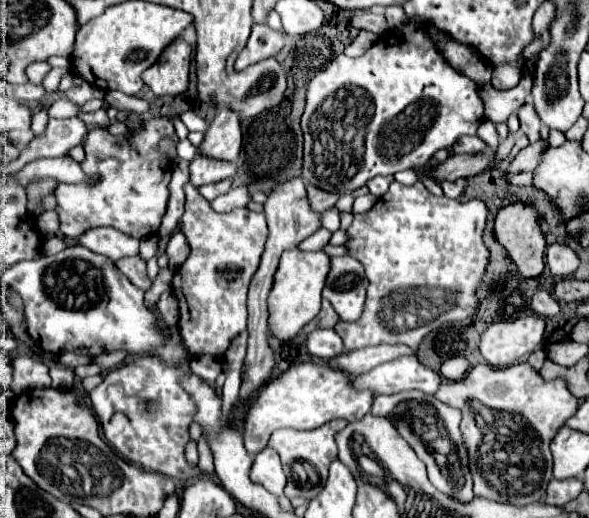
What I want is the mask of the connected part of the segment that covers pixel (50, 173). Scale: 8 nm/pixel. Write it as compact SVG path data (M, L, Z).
M57 157L57 159L41 159L33 161L31 165L25 165L17 175L17 181L25 187L35 177L55 177L61 183L77 183L85 181L85 173L81 173L81 167L71 157Z

